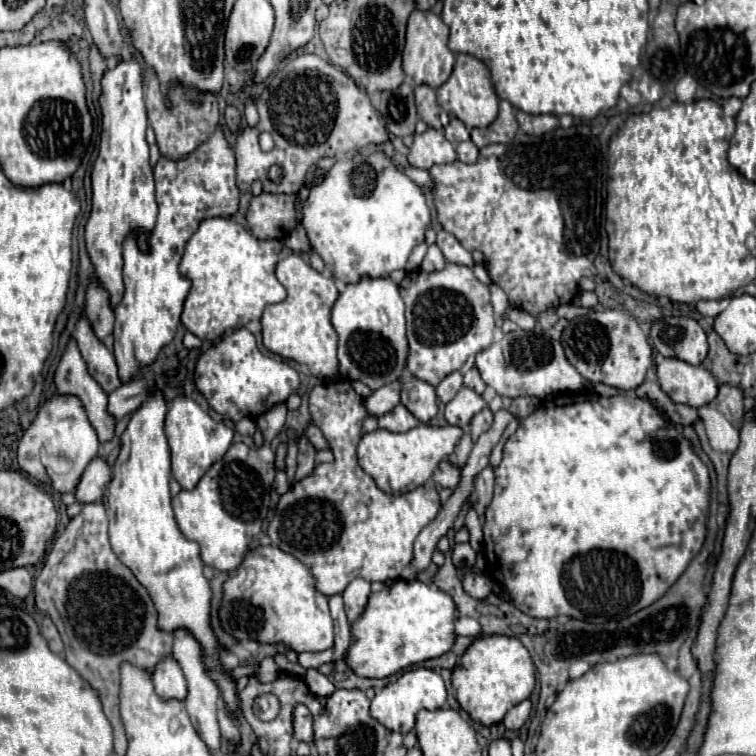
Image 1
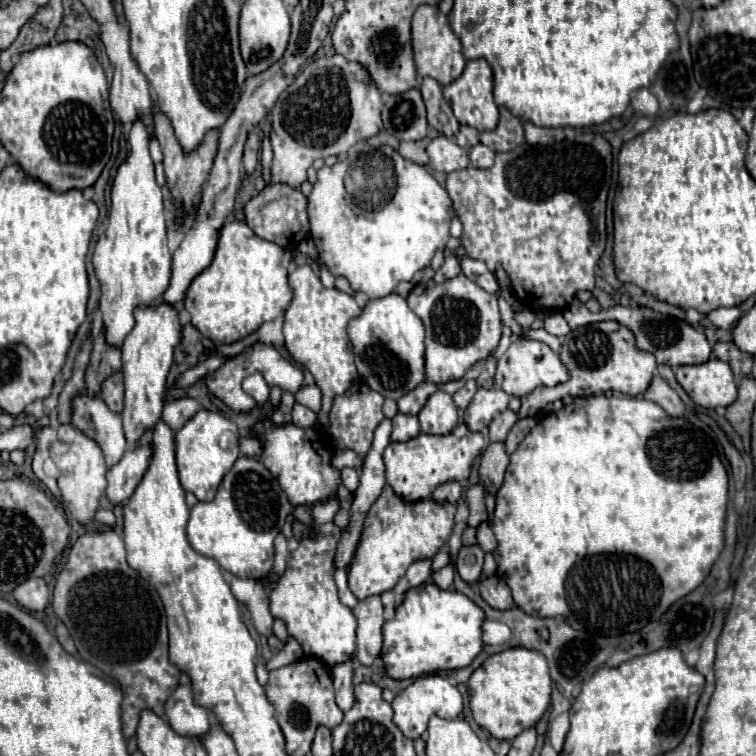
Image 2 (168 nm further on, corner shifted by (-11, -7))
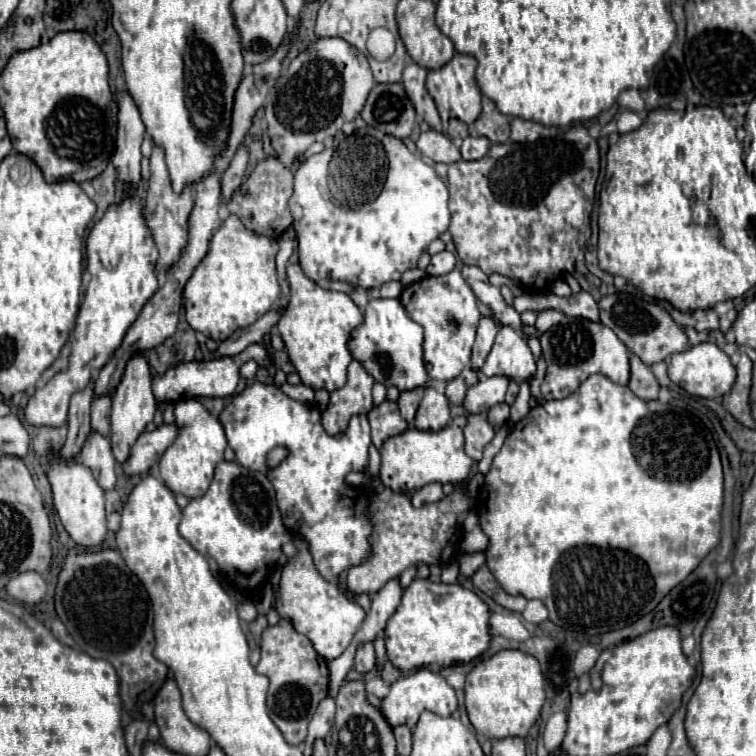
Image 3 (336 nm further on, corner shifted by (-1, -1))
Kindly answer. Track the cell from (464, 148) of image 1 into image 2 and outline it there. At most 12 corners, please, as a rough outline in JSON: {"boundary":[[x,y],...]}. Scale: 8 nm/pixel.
{"boundary":[[483,144],[469,150],[475,168],[491,168],[495,152]]}

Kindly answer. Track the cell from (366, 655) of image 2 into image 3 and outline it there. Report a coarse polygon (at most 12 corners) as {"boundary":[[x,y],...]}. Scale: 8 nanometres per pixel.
{"boundary":[[373,644],[357,648],[355,670],[367,674],[375,668]]}

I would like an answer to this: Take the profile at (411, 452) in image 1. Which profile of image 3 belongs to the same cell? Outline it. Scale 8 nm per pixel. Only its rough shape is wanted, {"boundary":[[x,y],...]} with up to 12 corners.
{"boundary":[[467,416],[439,432],[407,428],[381,448],[381,482],[411,494],[461,484]]}

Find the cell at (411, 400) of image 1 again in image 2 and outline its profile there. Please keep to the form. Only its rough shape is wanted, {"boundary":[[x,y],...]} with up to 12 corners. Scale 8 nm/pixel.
{"boundary":[[433,392],[419,412],[421,432],[449,434],[457,424],[453,398]]}

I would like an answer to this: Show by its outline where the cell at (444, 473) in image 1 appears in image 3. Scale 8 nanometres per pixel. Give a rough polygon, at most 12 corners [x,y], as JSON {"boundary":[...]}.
{"boundary":[[433,482],[415,492],[411,500],[419,508],[443,498],[441,484]]}

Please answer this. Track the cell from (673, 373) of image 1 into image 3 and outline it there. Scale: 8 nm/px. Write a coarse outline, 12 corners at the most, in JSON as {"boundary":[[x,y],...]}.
{"boundary":[[717,344],[671,356],[669,378],[693,396],[717,398],[737,372]]}

